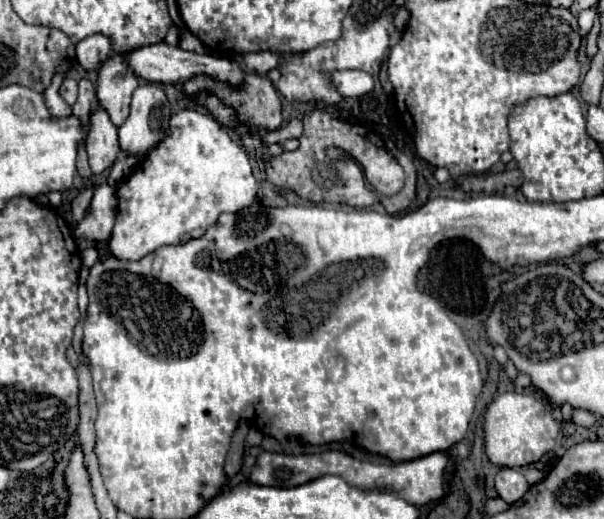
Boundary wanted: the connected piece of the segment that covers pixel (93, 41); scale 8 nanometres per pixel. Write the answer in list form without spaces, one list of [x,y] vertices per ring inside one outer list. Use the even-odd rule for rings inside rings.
[[[92,35],[76,45],[76,59],[86,71],[98,71],[110,51],[110,41],[102,35]]]

